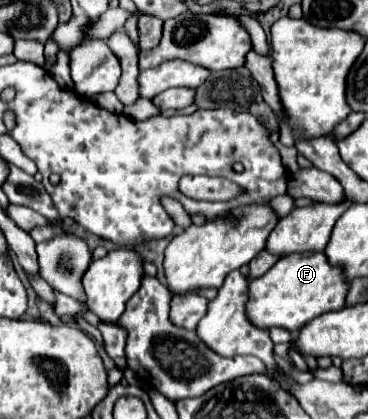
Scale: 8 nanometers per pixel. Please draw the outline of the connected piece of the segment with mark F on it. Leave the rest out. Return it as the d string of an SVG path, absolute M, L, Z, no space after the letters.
M324 252L282 256L264 276L250 282L248 318L262 328L286 328L298 334L312 318L344 308L348 280L340 266L332 266Z

